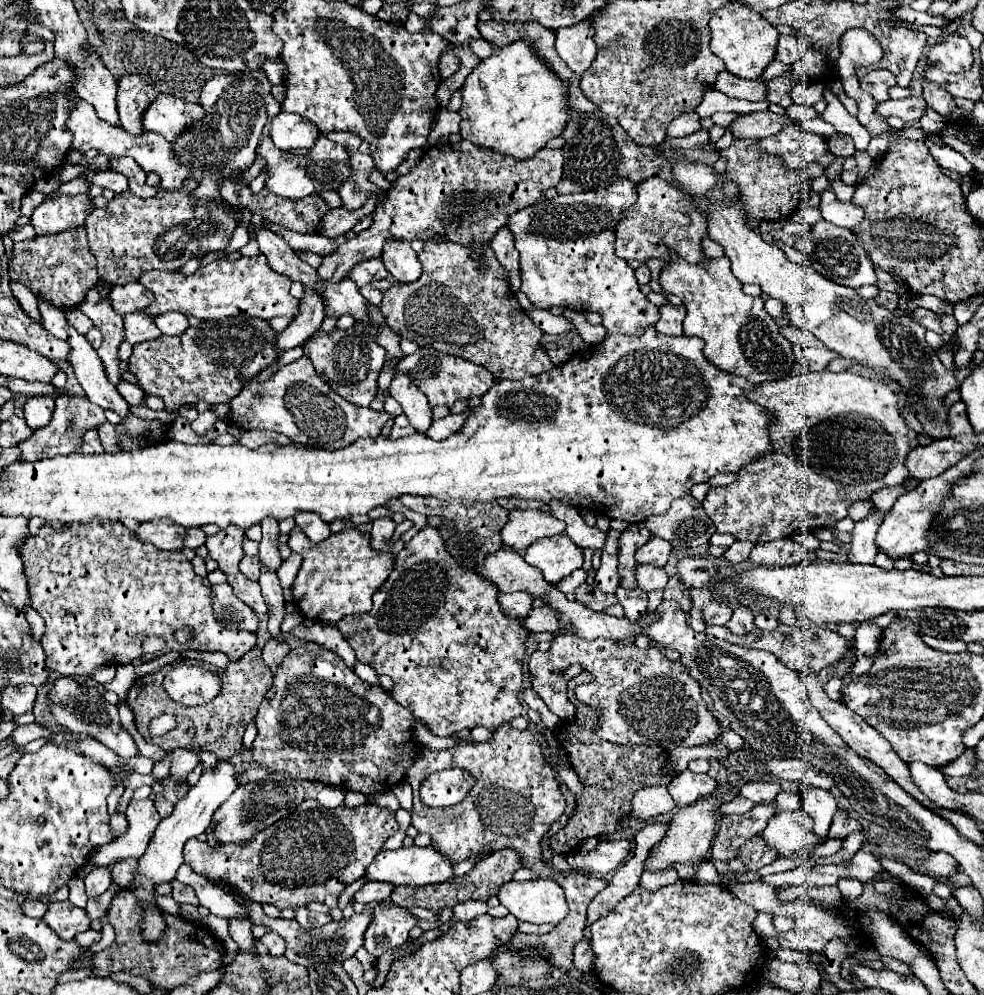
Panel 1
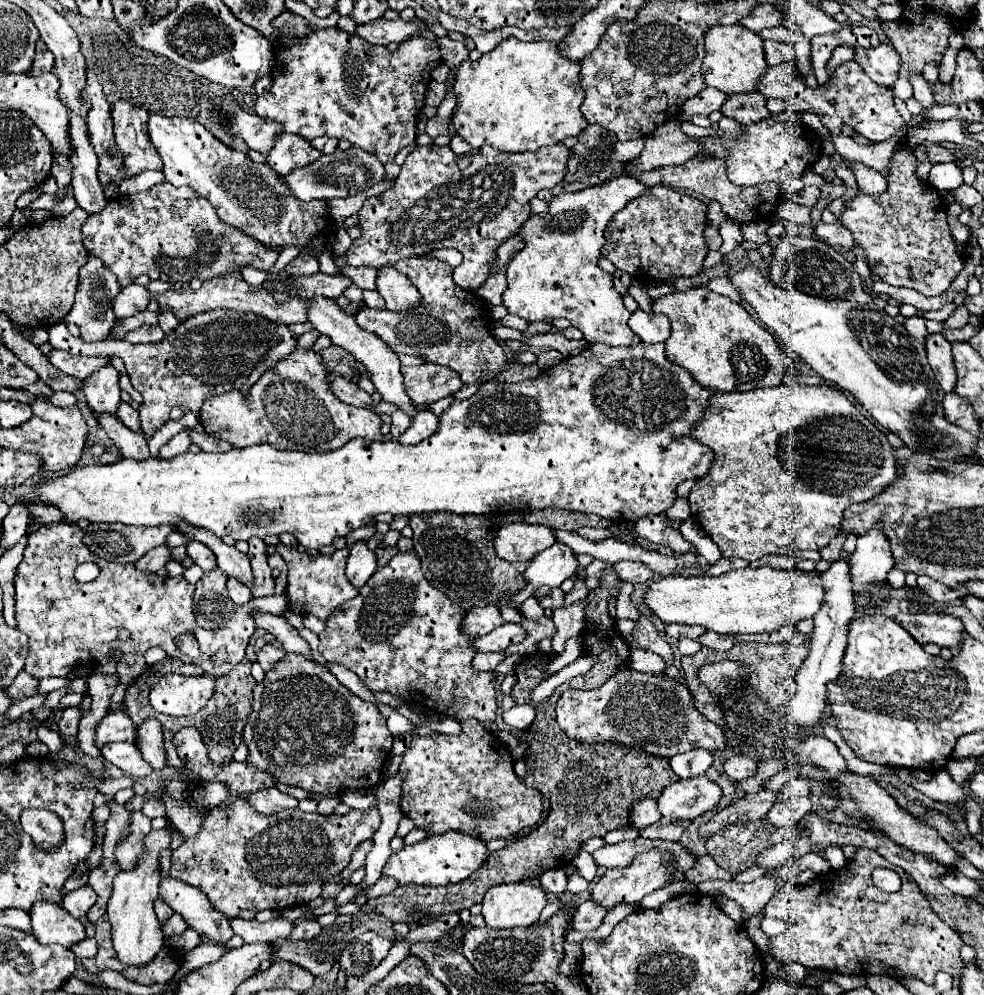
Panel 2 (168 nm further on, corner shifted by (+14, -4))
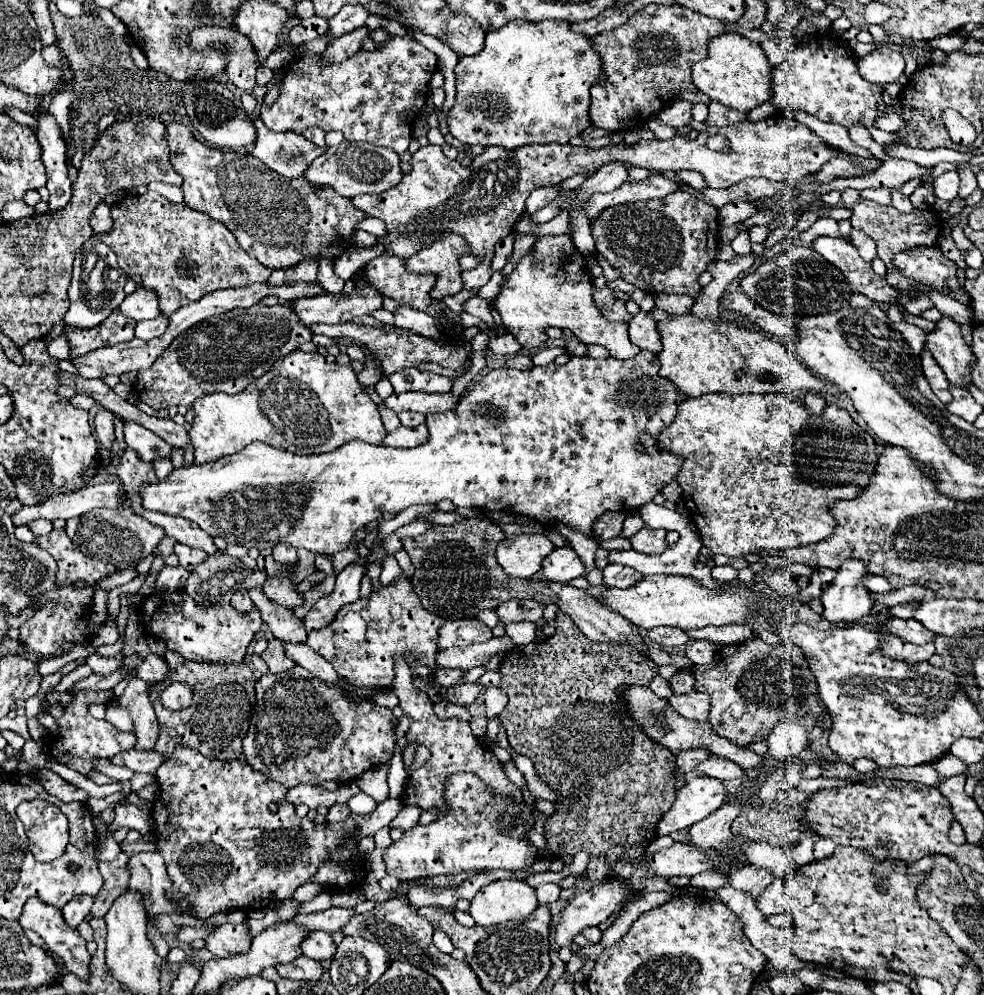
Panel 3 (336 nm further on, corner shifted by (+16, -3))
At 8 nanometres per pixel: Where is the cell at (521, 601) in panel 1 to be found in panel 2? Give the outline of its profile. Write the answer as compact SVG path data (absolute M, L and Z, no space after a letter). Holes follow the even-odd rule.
M492 604L486 608L472 608L462 620L462 632L470 638L480 638L502 624L504 620L500 616L500 608Z

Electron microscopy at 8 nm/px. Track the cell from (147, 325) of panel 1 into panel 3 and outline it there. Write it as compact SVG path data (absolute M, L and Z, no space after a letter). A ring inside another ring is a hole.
M156 317L152 321L138 321L136 323L136 337L138 339L154 339L160 337L168 327L168 317Z

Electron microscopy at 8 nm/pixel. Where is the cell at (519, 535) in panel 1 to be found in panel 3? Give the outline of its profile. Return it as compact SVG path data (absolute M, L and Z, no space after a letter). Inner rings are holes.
M522 533L506 537L496 547L496 559L512 577L532 577L542 559L554 549L550 539L542 533Z

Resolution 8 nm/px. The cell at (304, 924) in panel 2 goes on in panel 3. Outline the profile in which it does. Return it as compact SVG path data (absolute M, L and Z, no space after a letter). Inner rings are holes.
M310 931L310 935L306 935L304 943L300 943L300 945L302 945L302 953L316 961L332 959L332 955L336 953L336 947L334 947L330 935L324 931Z

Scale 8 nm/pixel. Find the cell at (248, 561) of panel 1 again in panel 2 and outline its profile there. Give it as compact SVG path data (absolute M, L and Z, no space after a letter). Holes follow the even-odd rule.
M228 578L228 592L230 592L230 600L234 604L246 604L252 598L252 592L246 584L242 584L240 580Z

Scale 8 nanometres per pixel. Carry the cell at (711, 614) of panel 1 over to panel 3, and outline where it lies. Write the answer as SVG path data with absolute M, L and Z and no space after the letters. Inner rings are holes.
M656 627L656 629L650 629L648 635L650 635L650 641L660 647L678 647L690 641L688 633L680 631L678 627Z

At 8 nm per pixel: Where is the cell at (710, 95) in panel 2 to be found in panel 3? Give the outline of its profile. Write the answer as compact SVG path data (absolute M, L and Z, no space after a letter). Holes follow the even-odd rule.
M676 99L672 105L668 105L662 113L660 113L660 119L666 123L666 125L672 125L672 127L684 127L692 121L692 105L690 101L682 101L682 99Z

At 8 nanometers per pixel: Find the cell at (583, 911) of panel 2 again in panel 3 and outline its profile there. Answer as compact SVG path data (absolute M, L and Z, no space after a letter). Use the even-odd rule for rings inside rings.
M588 927L588 929L584 929L580 935L576 935L574 941L576 941L578 947L584 947L584 945L598 943L600 937L602 937L602 931L600 931L600 929L596 929L596 927Z

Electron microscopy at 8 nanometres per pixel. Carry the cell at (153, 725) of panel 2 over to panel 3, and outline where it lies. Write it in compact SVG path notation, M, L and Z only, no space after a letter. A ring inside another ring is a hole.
M132 677L128 687L116 701L130 713L134 721L134 735L136 735L134 749L152 751L160 737L160 729L152 703L148 699L148 683L142 681L140 677Z

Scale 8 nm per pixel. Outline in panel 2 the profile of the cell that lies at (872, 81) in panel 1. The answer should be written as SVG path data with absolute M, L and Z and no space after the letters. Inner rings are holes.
M796 60L780 66L770 66L760 80L760 94L766 98L782 98L792 112L816 114L832 134L840 134L842 126L850 126L870 142L882 142L904 126L904 120L894 106L892 90L874 84L866 74L862 74L862 68L858 68L854 60L840 64L824 84L818 84L814 88L802 80Z

